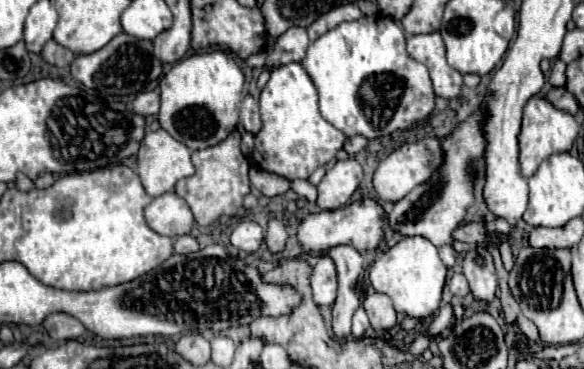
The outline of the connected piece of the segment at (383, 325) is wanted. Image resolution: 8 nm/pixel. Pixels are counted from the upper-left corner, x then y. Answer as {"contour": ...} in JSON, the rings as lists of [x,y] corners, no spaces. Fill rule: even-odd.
{"contour":[[[378,291],[368,293],[364,297],[364,309],[368,313],[368,319],[370,319],[370,325],[374,331],[386,331],[396,325],[394,305],[392,305],[390,297],[386,297],[384,293],[378,293]]]}

